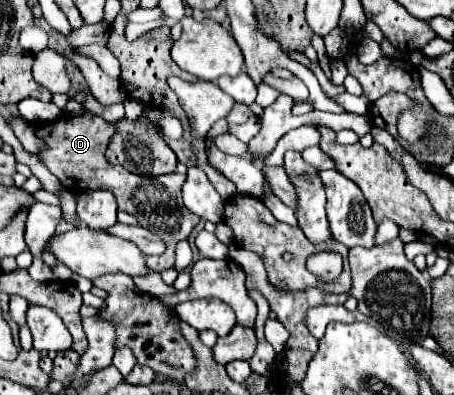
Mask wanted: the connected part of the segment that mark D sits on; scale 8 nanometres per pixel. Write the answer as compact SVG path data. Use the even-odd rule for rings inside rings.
M85 113L83 117L63 115L53 123L37 123L35 135L45 143L43 153L39 153L41 163L63 183L63 187L73 191L85 191L85 185L97 185L97 189L111 191L117 199L119 209L135 215L141 227L149 227L167 243L167 251L163 255L147 257L149 269L161 273L175 267L175 245L187 239L193 227L199 223L199 217L191 215L191 211L183 207L181 187L187 175L169 173L159 177L147 177L129 173L125 167L111 165L105 159L105 149L115 135L115 125L91 113Z

